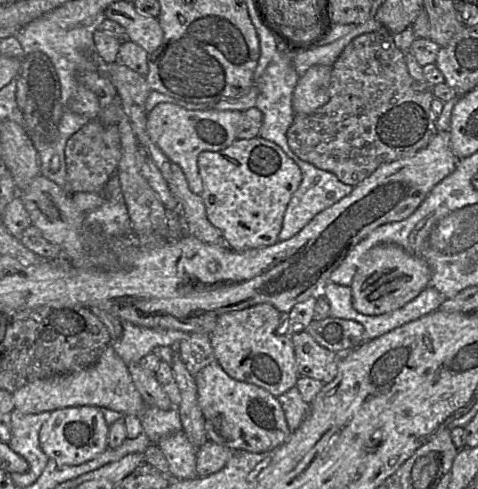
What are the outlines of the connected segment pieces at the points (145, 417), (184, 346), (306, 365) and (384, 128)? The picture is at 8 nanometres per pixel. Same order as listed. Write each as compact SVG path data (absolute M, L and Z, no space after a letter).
M147 406L137 417L143 427L143 433L154 443L183 430L177 408L162 410L155 406Z
M189 333L175 348L186 369L193 376L207 365L216 362L208 334Z
M305 331L290 337L299 377L310 377L324 384L331 382L337 375L342 354L322 347Z
M385 27L353 39L332 65L329 101L311 114L295 114L287 130L290 149L302 160L329 171L348 185L355 187L380 165L408 157L426 146L439 131L431 112L434 99L429 83L419 83L410 74L404 52L394 42Z

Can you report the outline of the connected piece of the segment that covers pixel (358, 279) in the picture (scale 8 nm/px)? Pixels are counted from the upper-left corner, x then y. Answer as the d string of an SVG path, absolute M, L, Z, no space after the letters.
M381 243L361 259L351 283L352 305L365 315L380 315L403 307L429 286L431 271L427 263L402 247Z

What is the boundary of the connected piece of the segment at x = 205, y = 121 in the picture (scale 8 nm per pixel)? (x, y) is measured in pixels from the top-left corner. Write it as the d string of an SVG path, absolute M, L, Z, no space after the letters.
M160 103L146 114L146 132L154 145L181 168L192 192L200 196L203 185L197 164L199 154L230 146L236 140L241 118L242 112L236 110L186 110L174 104Z

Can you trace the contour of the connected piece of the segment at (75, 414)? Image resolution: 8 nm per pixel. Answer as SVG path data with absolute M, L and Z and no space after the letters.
M73 406L52 411L39 432L45 454L58 465L76 466L95 459L108 448L110 426L99 407Z

